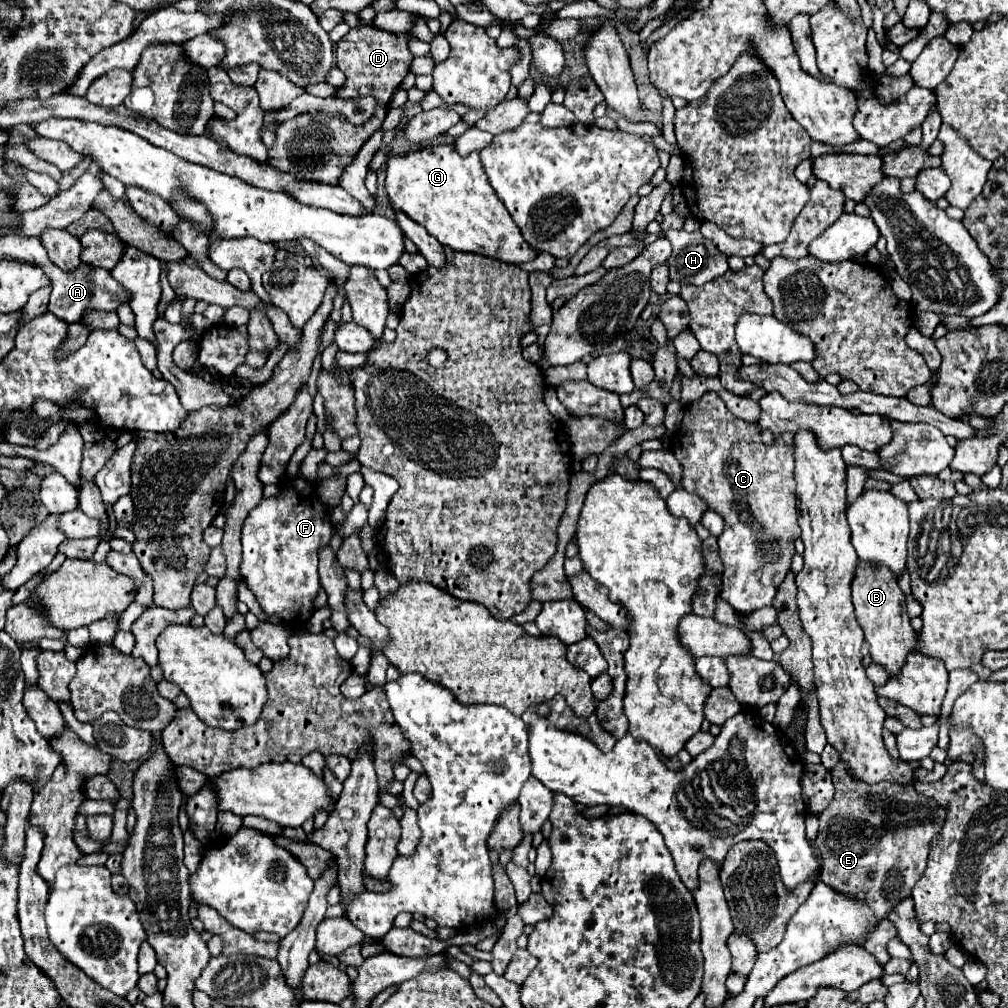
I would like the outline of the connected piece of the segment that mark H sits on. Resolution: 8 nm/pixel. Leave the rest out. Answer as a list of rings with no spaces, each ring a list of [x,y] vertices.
[[[651,221],[651,225],[647,225],[647,233],[653,233],[653,235],[663,235],[665,239],[671,241],[673,245],[673,253],[671,257],[667,259],[667,267],[669,267],[669,279],[673,281],[679,281],[683,285],[703,285],[705,281],[711,281],[715,277],[721,277],[723,273],[729,271],[729,265],[727,265],[727,255],[725,253],[719,253],[719,249],[709,241],[705,239],[699,231],[693,231],[693,233],[687,233],[687,231],[663,231],[657,221]]]

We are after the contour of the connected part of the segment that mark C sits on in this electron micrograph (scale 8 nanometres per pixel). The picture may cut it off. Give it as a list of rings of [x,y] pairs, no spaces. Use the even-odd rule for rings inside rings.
[[[705,393],[699,401],[685,407],[681,429],[673,435],[671,451],[683,465],[683,487],[707,501],[711,509],[721,513],[725,519],[725,529],[717,537],[719,557],[723,561],[723,587],[721,597],[739,613],[749,613],[751,609],[761,609],[773,603],[773,597],[783,583],[787,571],[791,569],[791,559],[795,553],[793,541],[801,535],[797,525],[797,497],[795,497],[795,477],[793,477],[793,455],[795,443],[791,433],[773,437],[769,431],[761,431],[759,425],[737,419],[717,393]]]

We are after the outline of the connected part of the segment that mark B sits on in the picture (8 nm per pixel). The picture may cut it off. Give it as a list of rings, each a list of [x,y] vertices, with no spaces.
[[[859,563],[851,587],[855,615],[865,633],[865,641],[869,643],[869,655],[873,663],[881,665],[889,677],[897,677],[907,661],[907,655],[917,643],[917,635],[909,623],[903,591],[887,567],[871,567],[865,563]]]

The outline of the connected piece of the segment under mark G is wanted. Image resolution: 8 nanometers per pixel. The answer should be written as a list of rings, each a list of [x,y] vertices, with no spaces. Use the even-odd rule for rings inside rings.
[[[431,145],[415,153],[409,153],[407,157],[393,157],[387,163],[385,189],[393,201],[393,209],[403,211],[407,217],[423,225],[427,233],[431,233],[439,243],[449,245],[455,251],[479,253],[479,255],[493,257],[503,263],[515,263],[515,265],[533,261],[539,255],[535,253],[535,249],[531,249],[531,245],[527,245],[527,241],[523,241],[519,227],[515,225],[515,221],[511,221],[511,215],[507,213],[499,197],[495,197],[495,191],[491,189],[491,183],[487,181],[487,175],[483,173],[483,163],[479,153],[459,157],[453,145]]]

